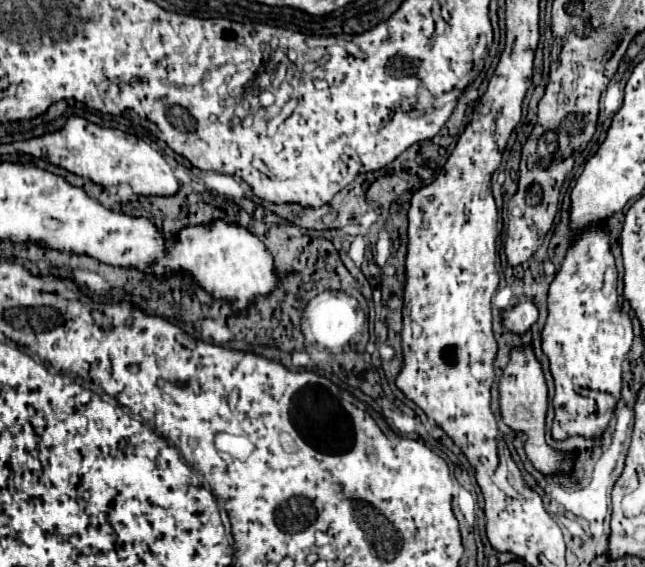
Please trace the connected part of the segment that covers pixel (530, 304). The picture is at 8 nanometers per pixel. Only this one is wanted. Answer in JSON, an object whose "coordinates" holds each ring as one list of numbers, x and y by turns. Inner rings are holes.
{"coordinates":[[524,299,514,307,502,311,502,325,512,333,528,333,538,321,538,305,532,299]]}

